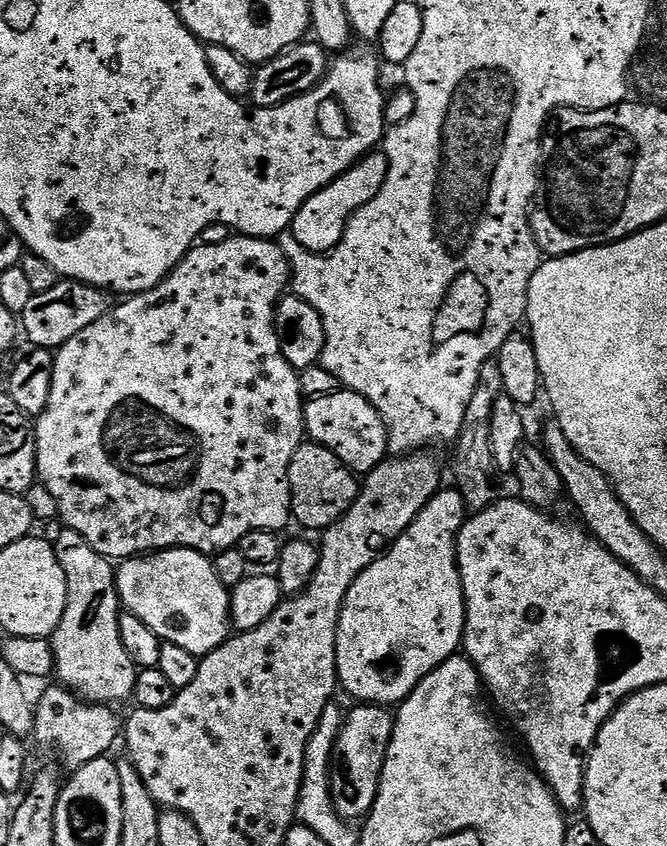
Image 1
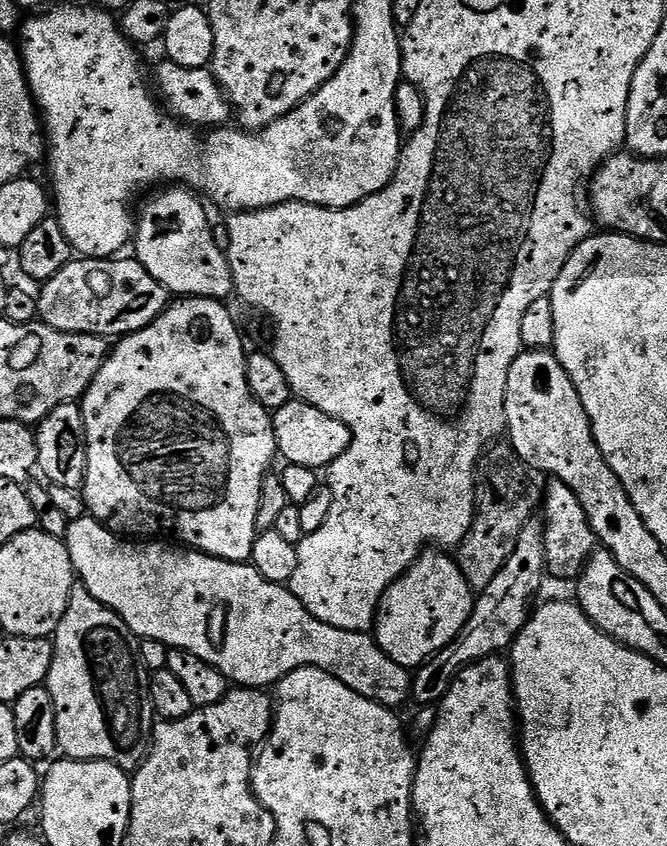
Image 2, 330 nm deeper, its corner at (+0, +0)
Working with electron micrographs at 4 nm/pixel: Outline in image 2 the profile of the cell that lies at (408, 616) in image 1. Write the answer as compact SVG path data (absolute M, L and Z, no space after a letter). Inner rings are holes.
M440 550L425 551L408 567L407 572L399 576L384 592L380 606L376 610L374 625L376 642L386 655L394 658L394 662L398 662L409 670L415 670L455 641L456 635L460 633L464 628L464 623L470 618L473 603L473 590L466 582L455 559Z

